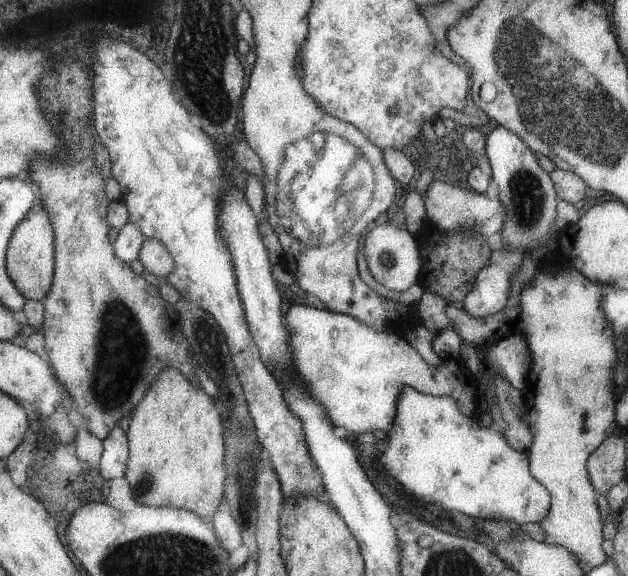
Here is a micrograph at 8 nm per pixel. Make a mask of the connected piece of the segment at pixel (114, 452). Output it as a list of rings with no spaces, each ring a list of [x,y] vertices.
[[[119,426],[103,441],[104,453],[101,458],[102,475],[109,481],[125,477],[130,457],[128,433]]]

